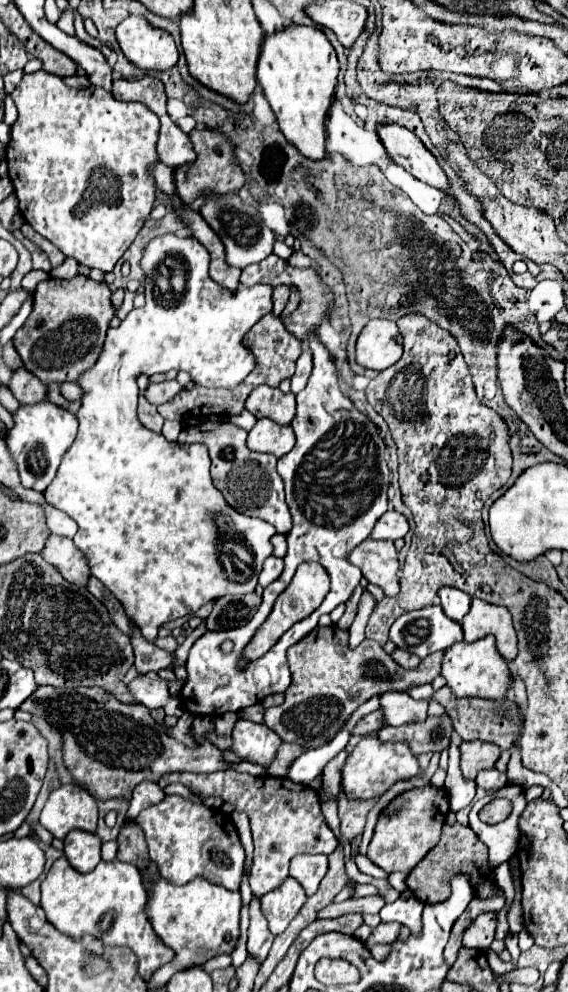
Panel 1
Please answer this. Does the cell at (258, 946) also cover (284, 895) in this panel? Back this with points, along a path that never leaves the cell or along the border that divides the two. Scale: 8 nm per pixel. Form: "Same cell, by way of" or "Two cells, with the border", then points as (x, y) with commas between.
Two cells, with the border (261, 897), (261, 910), (263, 911), (265, 918), (267, 918), (269, 930), (274, 934), (274, 936)

